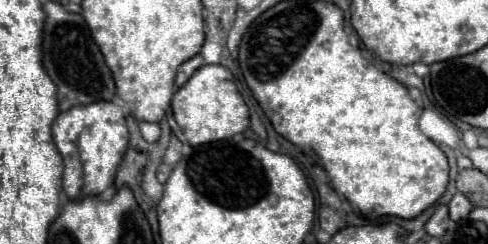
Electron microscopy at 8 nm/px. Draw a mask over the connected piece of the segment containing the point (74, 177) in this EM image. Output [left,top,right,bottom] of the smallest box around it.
[53,100,129,198]

